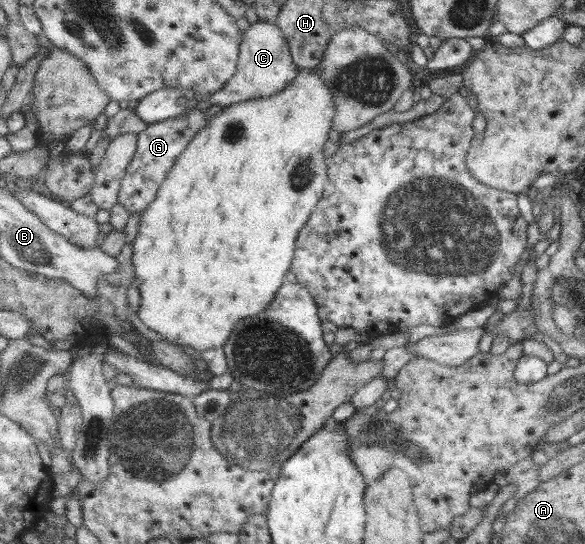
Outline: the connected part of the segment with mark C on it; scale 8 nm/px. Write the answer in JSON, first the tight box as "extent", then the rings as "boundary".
{"extent":[209,20,297,106],"boundary":[[[257,20],[243,34],[241,55],[234,75],[226,86],[210,96],[209,102],[214,105],[230,106],[246,102],[253,98],[266,98],[282,92],[297,77],[297,64],[291,53],[288,39],[277,24]]]}

